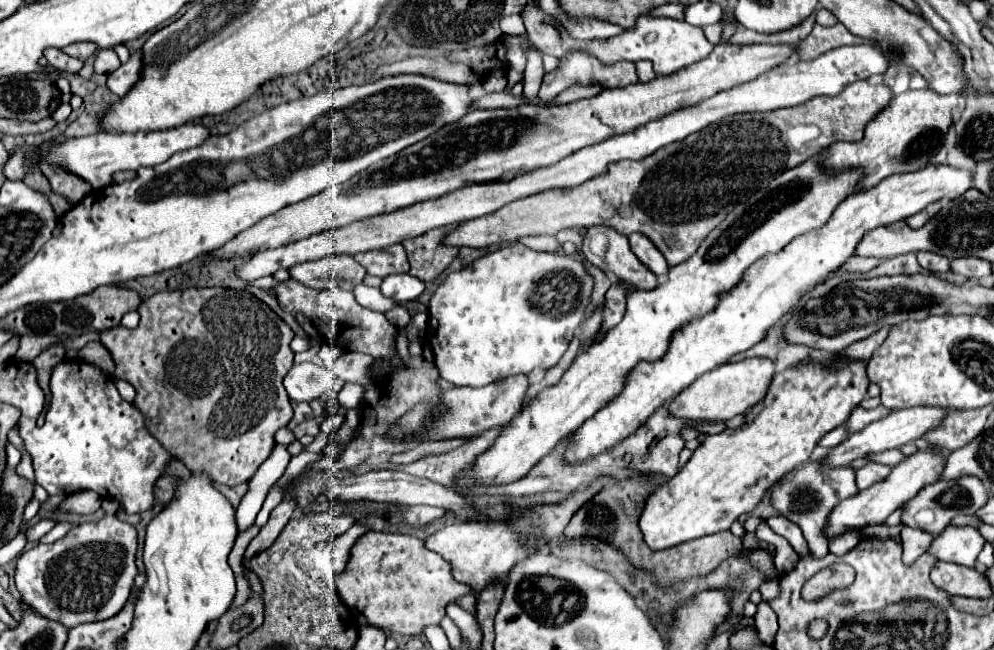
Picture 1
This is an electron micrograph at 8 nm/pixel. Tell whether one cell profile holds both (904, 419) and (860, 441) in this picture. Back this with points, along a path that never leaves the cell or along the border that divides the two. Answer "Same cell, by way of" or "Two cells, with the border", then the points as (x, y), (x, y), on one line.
Same cell, by way of (882, 430)

